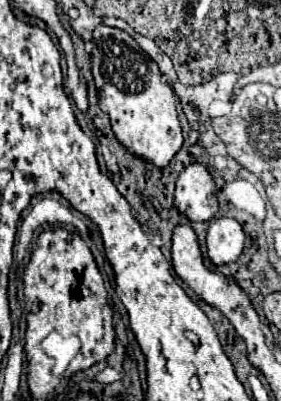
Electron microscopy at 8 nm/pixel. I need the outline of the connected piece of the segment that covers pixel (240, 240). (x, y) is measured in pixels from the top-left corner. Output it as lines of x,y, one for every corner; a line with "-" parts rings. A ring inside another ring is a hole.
216,218
208,226
206,248
210,260
220,266
234,262
244,248
244,230
234,218

